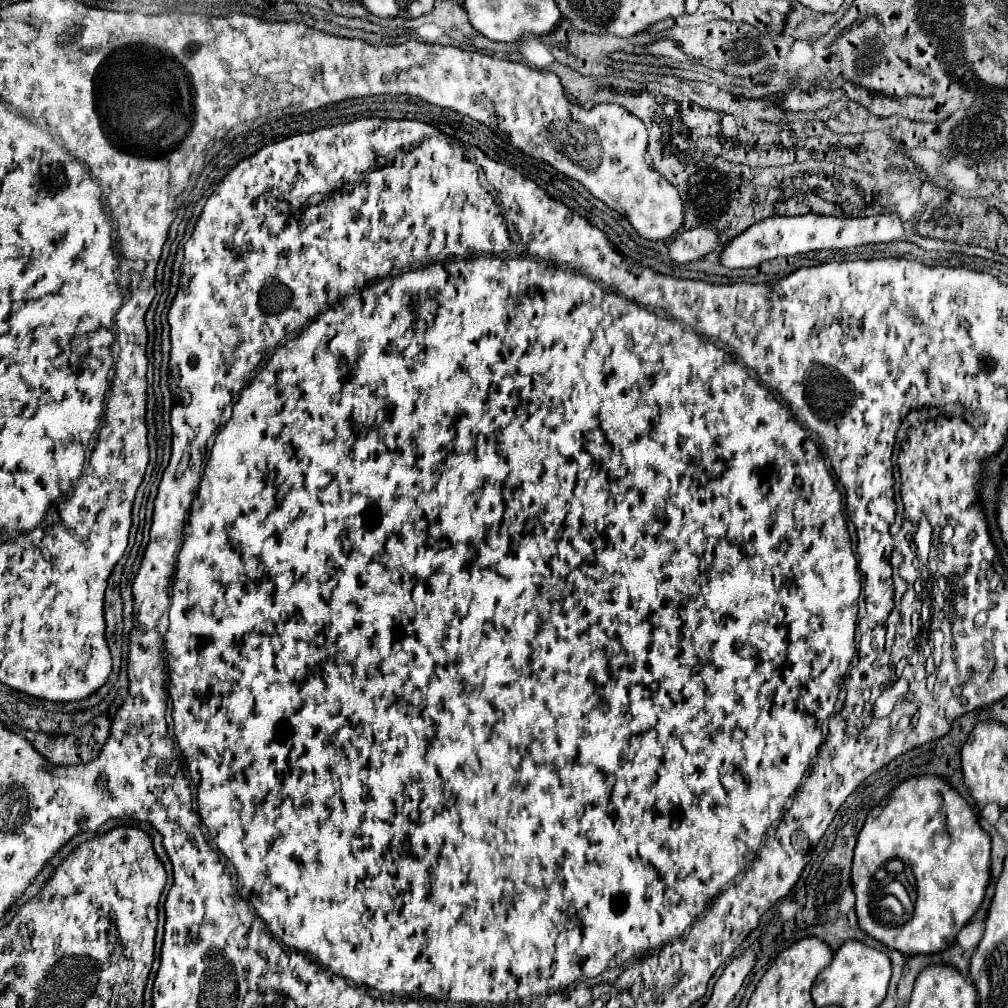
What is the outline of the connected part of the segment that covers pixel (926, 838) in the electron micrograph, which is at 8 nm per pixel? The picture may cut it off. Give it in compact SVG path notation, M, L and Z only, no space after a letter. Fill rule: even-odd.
M913 776L903 780L889 796L883 810L873 808L857 836L855 858L853 858L853 892L857 896L857 918L859 926L885 944L887 948L899 950L907 956L913 954L935 954L949 948L957 932L971 920L985 898L985 888L989 884L991 872L991 838L979 826L975 812L963 800L963 796L941 776ZM893 880L905 880L911 884L911 912L903 924L883 924L877 920L879 900L885 898L883 890Z

